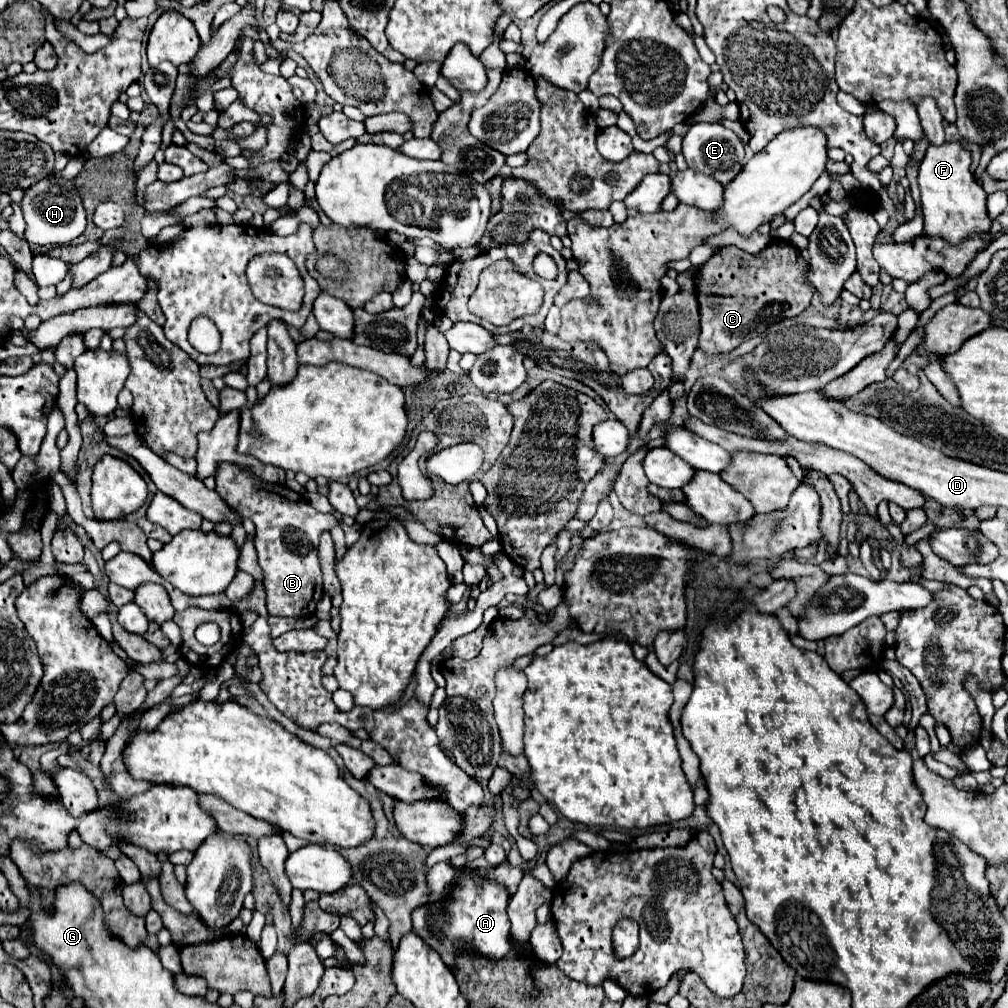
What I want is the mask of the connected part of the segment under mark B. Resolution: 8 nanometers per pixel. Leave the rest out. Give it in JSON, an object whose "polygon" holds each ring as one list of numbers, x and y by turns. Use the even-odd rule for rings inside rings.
{"polygon":[[227,463,217,469,217,487,215,491,221,495,221,499,241,517,249,517,255,523,255,547,259,553,259,565,263,569,263,583,267,591,267,611,269,615,279,617,299,617,299,615,313,615,317,601,323,597,323,577,317,557,317,545,319,535,323,531,331,531,331,527,337,523,337,519,329,513,319,513,313,509,313,505,307,501,305,495,291,491,285,485,271,485,261,479,253,479,253,475,245,473,243,469]]}

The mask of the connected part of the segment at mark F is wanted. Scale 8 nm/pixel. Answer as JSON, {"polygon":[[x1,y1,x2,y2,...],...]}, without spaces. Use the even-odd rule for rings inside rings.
{"polygon":[[961,143,929,145,925,159,919,165,919,189,921,189,921,205,925,215,925,235,939,235,949,243,961,243,965,235,975,231,989,231,991,219,985,211,987,193,979,185,979,181,969,171,971,153,961,147]]}

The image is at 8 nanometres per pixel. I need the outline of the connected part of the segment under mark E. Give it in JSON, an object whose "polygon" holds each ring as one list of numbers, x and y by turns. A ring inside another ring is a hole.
{"polygon":[[697,123,697,125,691,125,689,133,683,139,683,155,685,155,691,169,713,175,719,183,727,185,741,171,745,151,743,151,743,143,737,139,737,135,731,129,727,129,723,125]]}

